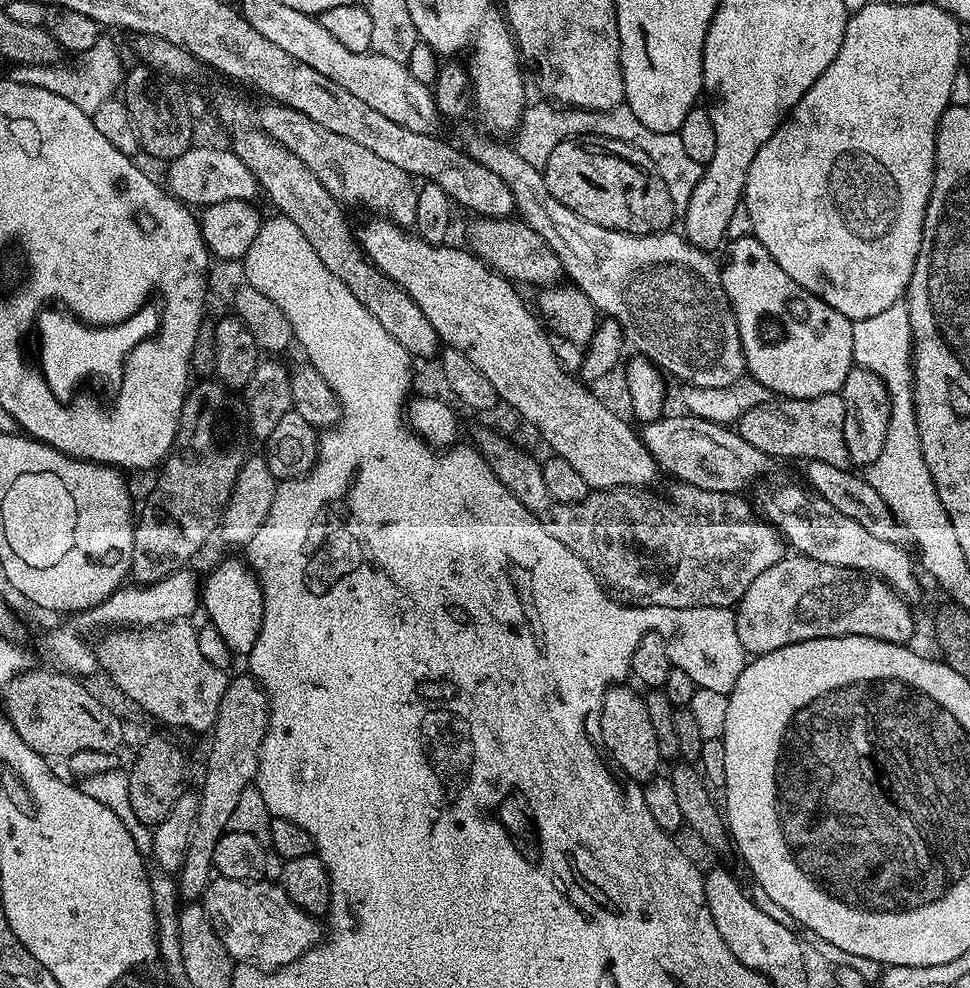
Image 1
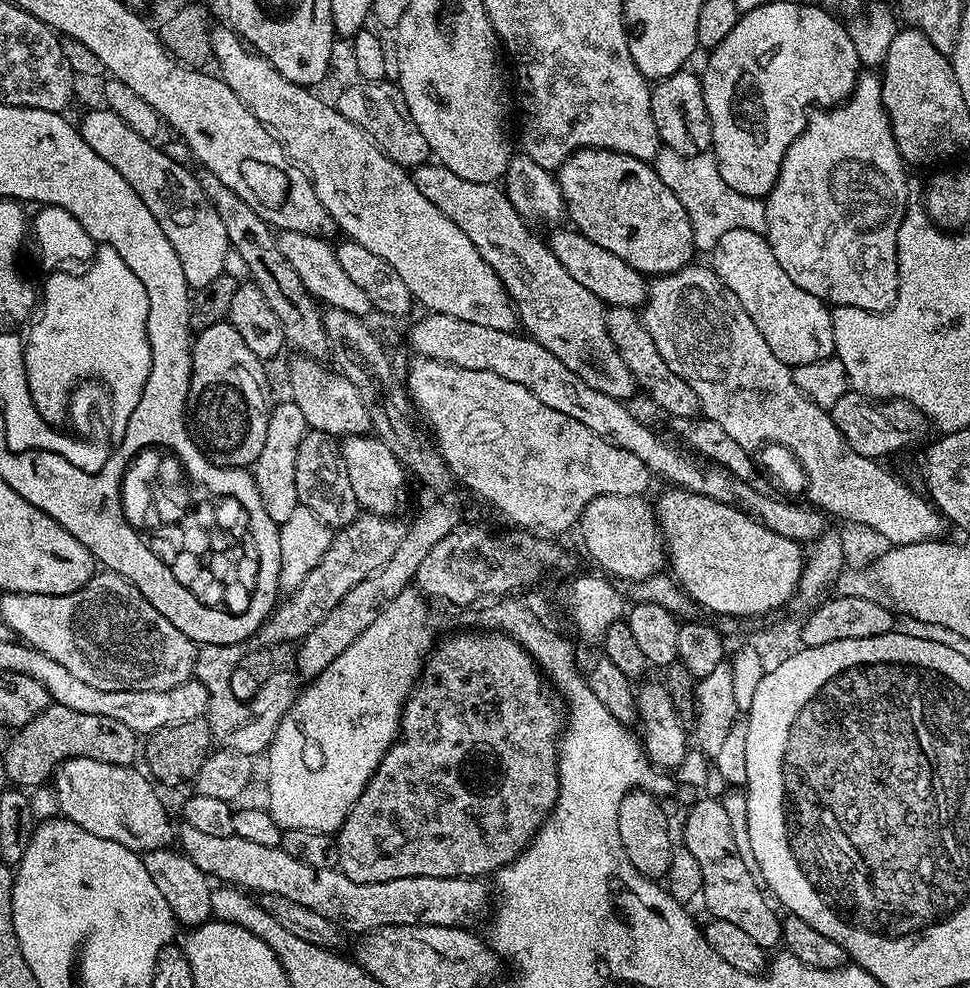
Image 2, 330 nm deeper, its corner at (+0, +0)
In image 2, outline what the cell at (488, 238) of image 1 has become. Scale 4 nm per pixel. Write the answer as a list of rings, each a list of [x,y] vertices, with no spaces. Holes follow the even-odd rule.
[[[612,306],[607,309],[606,315],[610,338],[618,354],[622,354],[622,362],[626,362],[637,385],[642,386],[642,392],[645,392],[662,411],[668,412],[669,417],[695,417],[700,412],[698,394],[694,394],[694,390],[690,390],[690,386],[686,386],[686,382],[682,382],[682,378],[678,378],[678,374],[674,374],[674,370],[666,366],[666,358],[658,354],[658,346],[654,346],[654,338],[650,338],[637,309]]]

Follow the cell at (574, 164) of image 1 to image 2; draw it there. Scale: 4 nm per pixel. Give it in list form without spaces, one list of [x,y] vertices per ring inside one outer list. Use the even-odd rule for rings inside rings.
[[[580,148],[560,165],[558,183],[567,215],[572,215],[575,231],[610,250],[610,254],[618,254],[618,258],[625,260],[637,272],[663,274],[689,267],[691,260],[688,259],[694,253],[692,223],[682,202],[678,202],[670,186],[658,178],[649,161],[627,156],[625,152],[612,152],[609,148]]]

